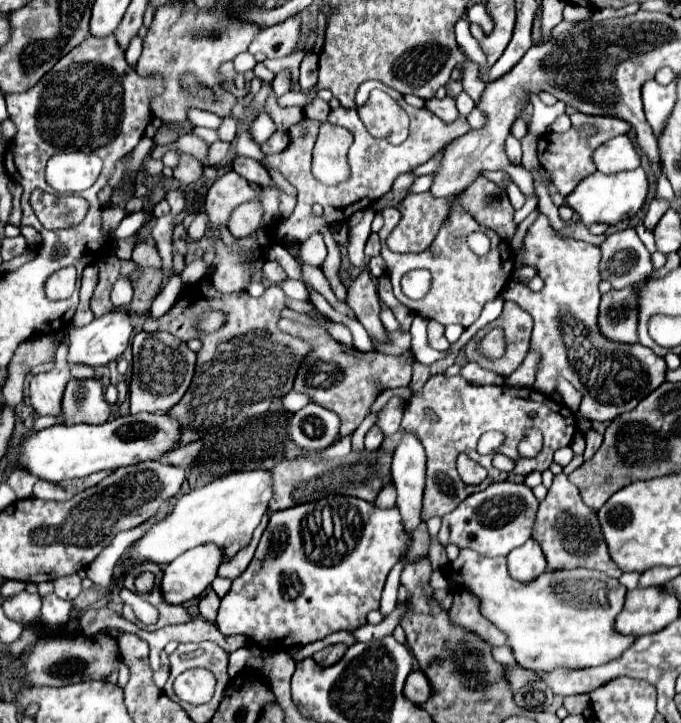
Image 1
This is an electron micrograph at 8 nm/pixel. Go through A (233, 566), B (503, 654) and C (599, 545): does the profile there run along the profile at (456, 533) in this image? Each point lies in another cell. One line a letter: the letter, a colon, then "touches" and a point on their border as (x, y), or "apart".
A: apart
B: apart
C: touches (534, 519)

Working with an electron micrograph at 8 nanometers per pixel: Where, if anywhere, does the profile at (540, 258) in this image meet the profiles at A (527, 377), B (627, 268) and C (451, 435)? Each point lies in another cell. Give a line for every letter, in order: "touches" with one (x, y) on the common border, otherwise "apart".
A: touches (537, 364)
B: touches (599, 262)
C: touches (540, 391)

